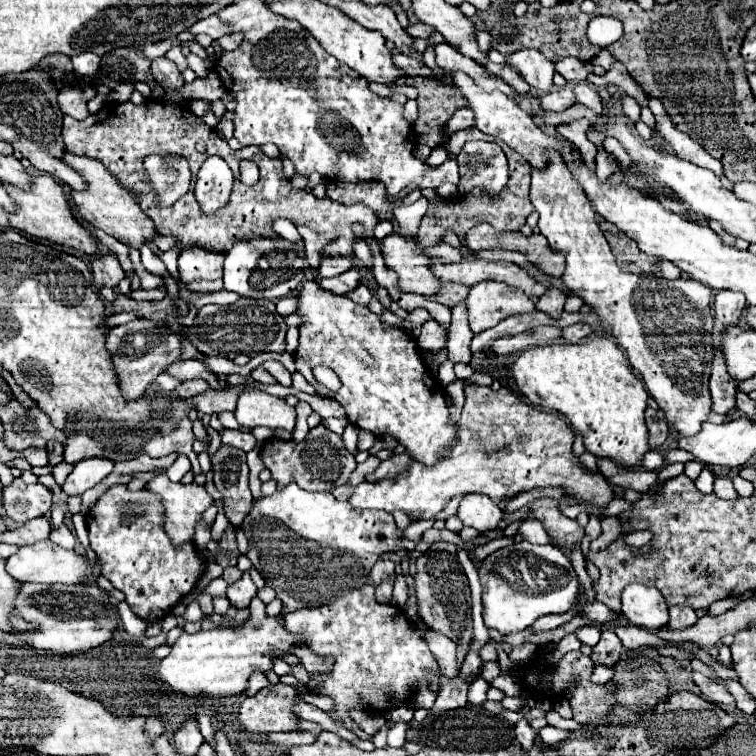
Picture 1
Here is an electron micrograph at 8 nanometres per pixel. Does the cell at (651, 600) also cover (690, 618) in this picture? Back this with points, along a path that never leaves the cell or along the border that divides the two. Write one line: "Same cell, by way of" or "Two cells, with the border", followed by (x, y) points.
Two cells, with the border (664, 629), (665, 624), (667, 624), (667, 622), (669, 621), (668, 609), (670, 607)

